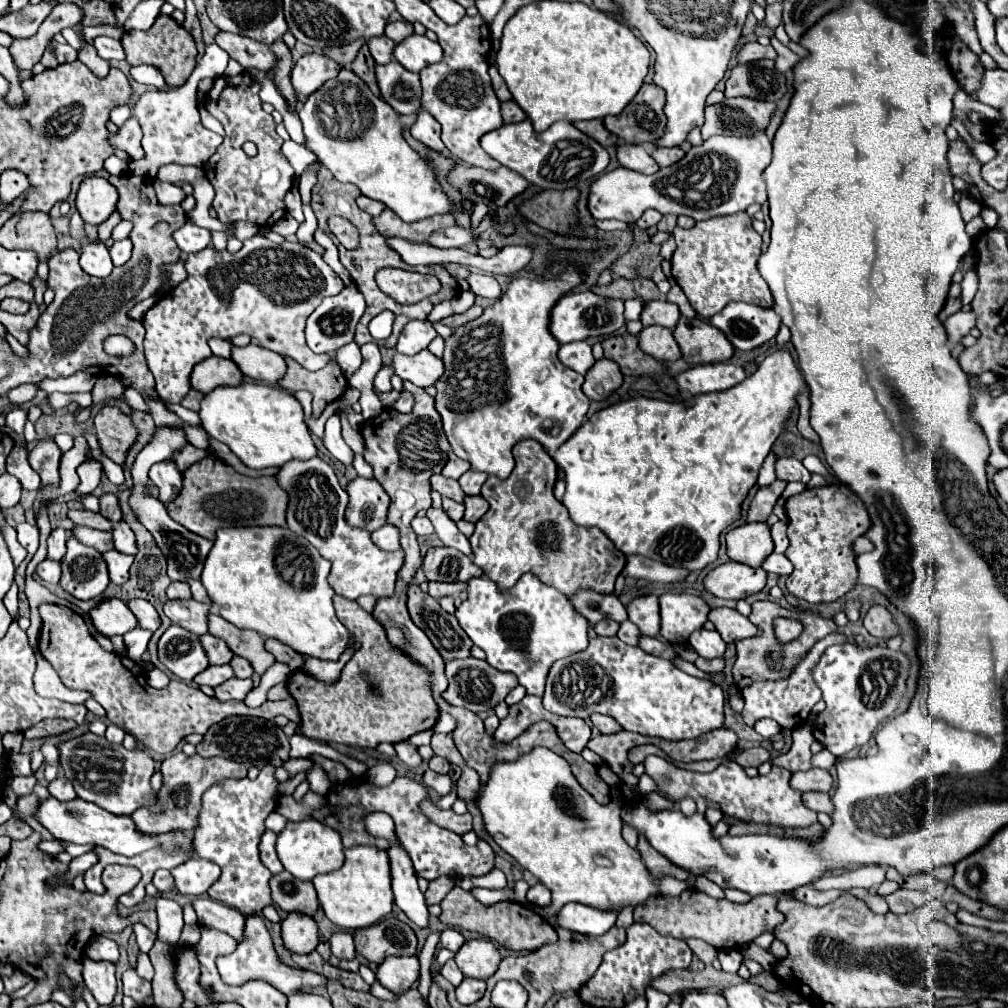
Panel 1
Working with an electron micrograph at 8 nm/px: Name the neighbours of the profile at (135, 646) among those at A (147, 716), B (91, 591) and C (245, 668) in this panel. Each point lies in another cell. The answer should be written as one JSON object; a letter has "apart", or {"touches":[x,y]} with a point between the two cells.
{"A":{"touches":[130,659]},"B":"apart","C":"apart"}

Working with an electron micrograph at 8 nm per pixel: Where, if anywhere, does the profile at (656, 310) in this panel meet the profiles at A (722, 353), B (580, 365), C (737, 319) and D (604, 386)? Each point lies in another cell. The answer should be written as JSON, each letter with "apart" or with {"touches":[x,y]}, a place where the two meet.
{"A":{"touches":[677,323]},"B":"apart","C":"apart","D":"apart"}

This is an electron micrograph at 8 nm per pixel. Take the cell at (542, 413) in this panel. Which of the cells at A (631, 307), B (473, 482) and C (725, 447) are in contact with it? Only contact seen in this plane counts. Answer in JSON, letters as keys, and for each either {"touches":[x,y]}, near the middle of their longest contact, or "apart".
{"A":"apart","B":{"touches":[479,471]},"C":{"touches":[569,437]}}

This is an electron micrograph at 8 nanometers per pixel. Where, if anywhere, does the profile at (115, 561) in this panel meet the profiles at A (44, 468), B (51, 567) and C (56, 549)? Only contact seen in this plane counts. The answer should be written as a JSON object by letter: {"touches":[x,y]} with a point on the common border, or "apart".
{"A":"apart","B":"apart","C":"apart"}

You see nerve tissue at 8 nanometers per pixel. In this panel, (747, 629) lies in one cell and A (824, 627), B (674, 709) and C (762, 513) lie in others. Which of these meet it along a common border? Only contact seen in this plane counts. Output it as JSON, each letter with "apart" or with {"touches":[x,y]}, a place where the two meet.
{"A":{"touches":[753,635]},"B":"apart","C":"apart"}

